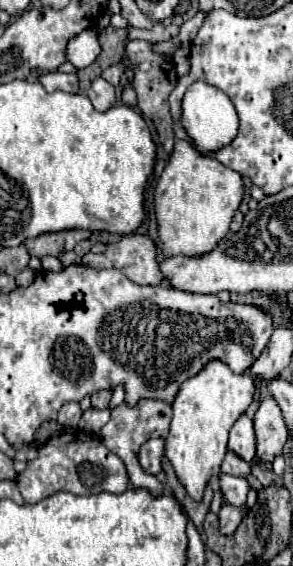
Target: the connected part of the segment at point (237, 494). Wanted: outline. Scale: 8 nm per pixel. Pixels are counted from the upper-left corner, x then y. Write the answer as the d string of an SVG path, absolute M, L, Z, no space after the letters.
M222 474L220 476L220 488L222 488L222 494L224 494L228 504L232 504L236 508L246 504L246 496L248 496L248 490L250 490L246 480L240 480L238 476Z

